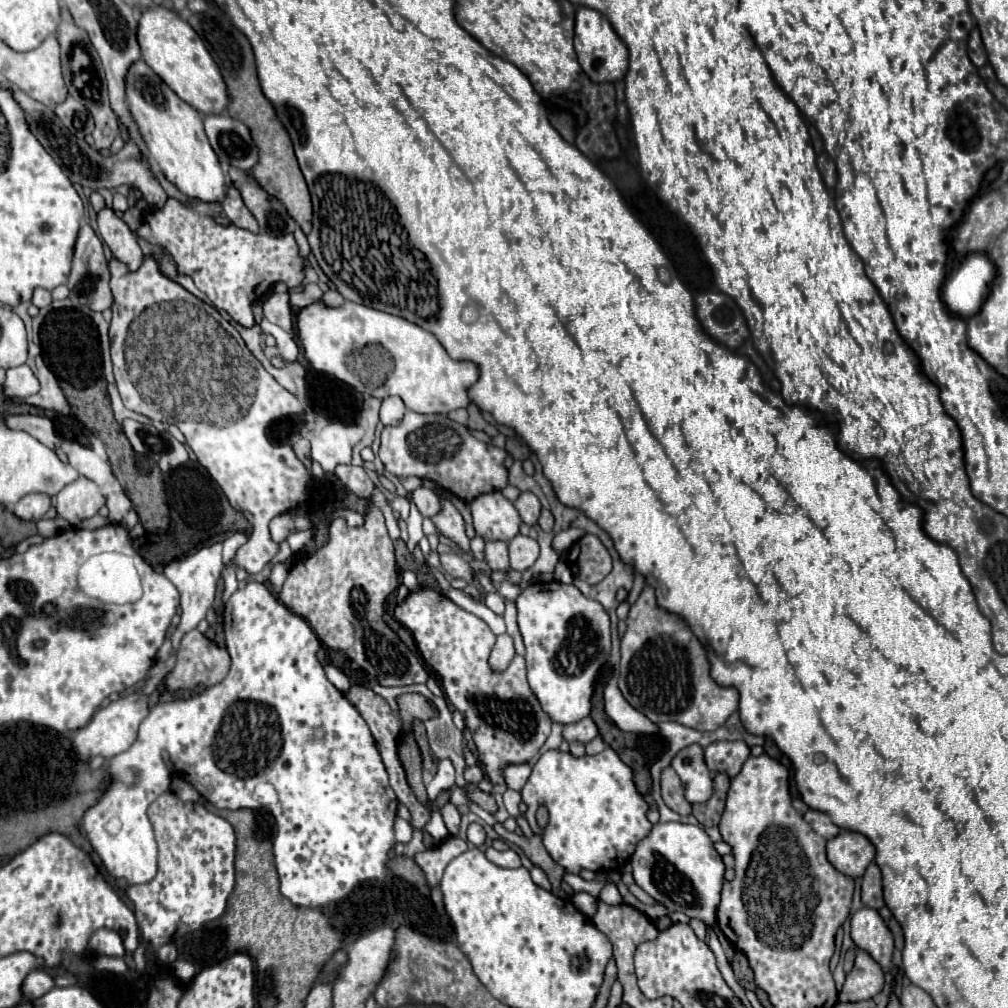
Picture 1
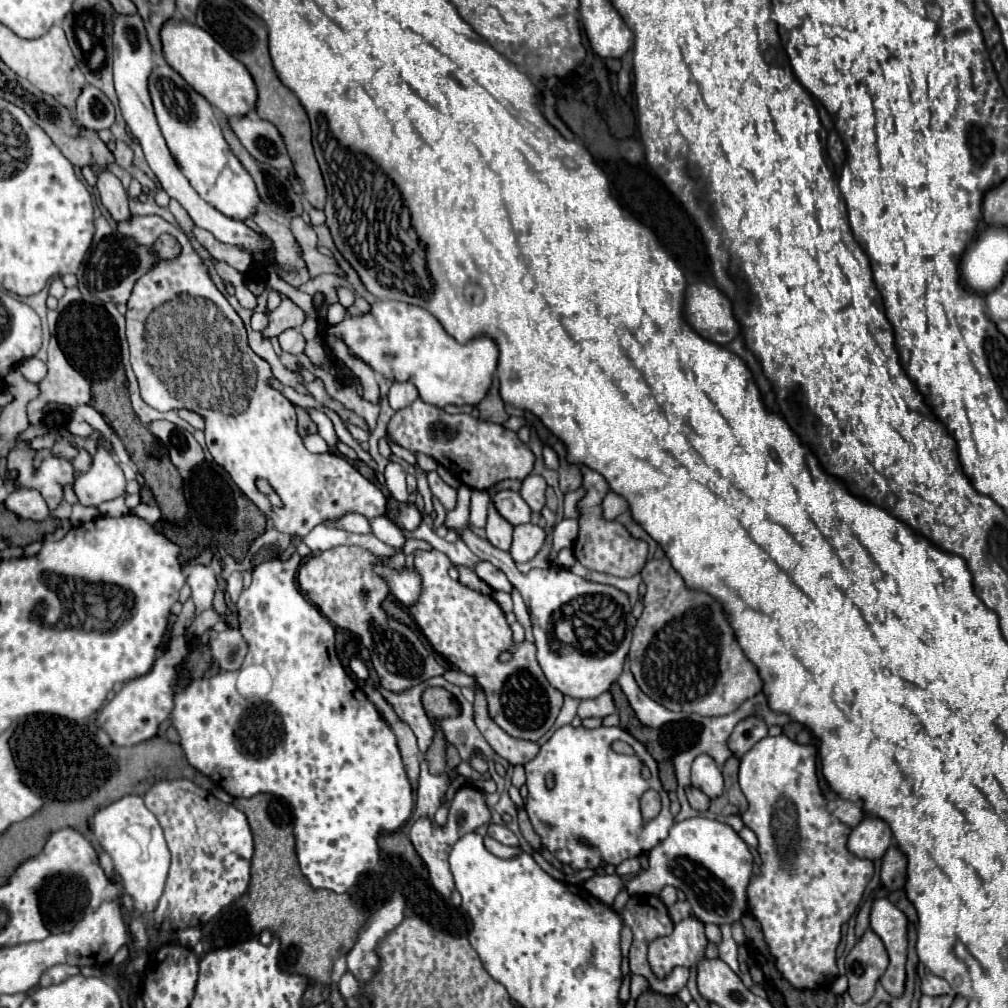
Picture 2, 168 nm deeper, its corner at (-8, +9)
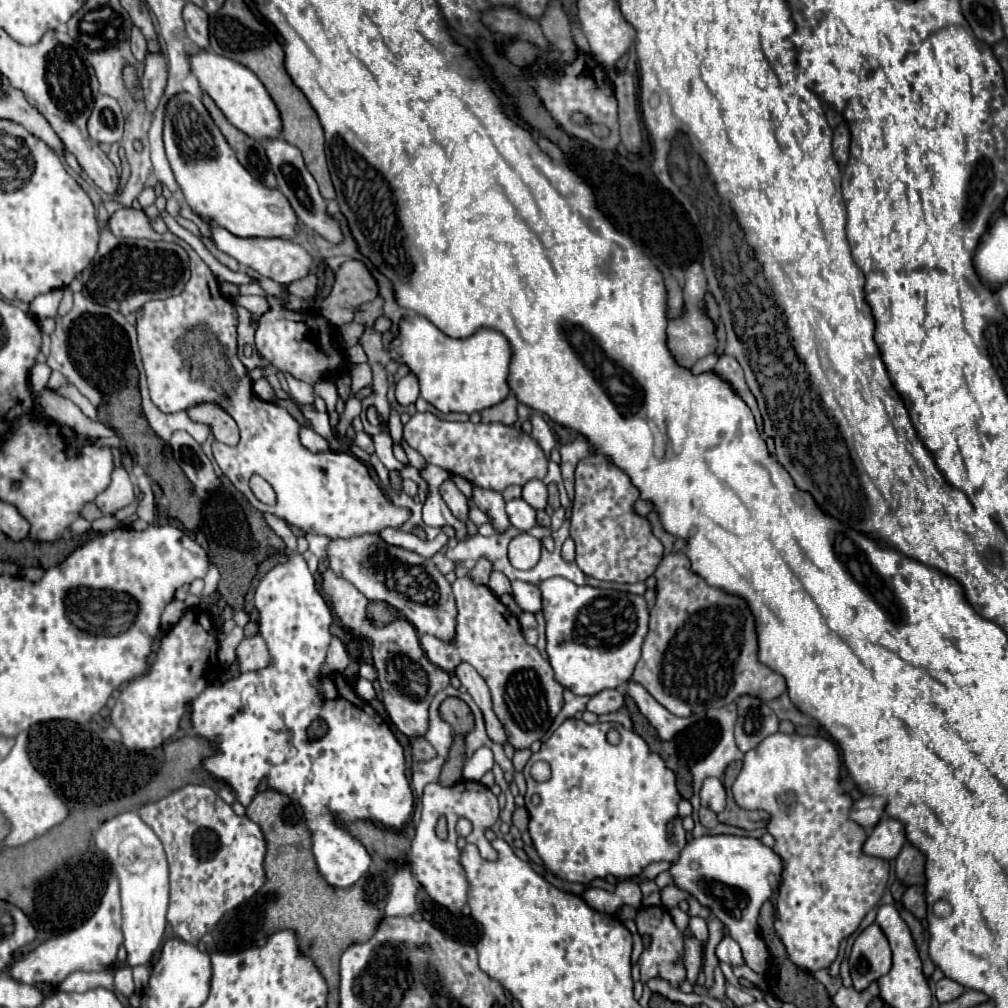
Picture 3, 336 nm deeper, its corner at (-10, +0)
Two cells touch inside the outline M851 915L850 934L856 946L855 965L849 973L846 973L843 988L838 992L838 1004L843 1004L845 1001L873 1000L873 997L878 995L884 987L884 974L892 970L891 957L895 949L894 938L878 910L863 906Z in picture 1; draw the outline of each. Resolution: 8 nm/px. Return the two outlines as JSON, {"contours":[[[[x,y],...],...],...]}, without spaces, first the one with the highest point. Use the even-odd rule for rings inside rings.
{"contours":[[[[863,906],[851,915],[850,934],[856,948],[867,951],[884,974],[892,970],[894,938],[878,910]]],[[[856,948],[854,962],[853,969],[846,973],[843,988],[838,992],[838,1004],[873,1000],[884,987],[884,971],[867,951]]]]}

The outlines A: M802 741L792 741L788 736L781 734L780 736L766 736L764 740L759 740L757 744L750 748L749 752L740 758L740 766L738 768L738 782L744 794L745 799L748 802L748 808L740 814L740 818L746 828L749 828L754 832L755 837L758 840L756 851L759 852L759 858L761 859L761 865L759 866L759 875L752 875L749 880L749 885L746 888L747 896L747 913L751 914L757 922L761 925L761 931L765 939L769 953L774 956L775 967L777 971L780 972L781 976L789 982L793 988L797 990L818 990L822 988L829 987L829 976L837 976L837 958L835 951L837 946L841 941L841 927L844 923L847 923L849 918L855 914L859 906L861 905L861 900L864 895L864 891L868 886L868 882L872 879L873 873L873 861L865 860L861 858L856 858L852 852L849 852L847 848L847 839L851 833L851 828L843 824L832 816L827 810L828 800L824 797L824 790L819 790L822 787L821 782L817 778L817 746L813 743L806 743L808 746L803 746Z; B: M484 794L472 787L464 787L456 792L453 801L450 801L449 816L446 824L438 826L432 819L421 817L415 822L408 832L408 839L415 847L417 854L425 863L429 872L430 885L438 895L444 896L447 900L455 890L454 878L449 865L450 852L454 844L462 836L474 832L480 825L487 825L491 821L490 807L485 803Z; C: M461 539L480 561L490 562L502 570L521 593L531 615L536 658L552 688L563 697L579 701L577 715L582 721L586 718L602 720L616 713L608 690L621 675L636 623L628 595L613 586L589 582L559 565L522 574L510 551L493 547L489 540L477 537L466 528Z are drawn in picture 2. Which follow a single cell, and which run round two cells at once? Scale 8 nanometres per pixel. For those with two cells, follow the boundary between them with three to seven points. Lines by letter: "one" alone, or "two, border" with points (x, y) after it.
A: one
B: one
C: two, border (607, 692), (600, 693), (591, 699), (582, 699), (579, 702)

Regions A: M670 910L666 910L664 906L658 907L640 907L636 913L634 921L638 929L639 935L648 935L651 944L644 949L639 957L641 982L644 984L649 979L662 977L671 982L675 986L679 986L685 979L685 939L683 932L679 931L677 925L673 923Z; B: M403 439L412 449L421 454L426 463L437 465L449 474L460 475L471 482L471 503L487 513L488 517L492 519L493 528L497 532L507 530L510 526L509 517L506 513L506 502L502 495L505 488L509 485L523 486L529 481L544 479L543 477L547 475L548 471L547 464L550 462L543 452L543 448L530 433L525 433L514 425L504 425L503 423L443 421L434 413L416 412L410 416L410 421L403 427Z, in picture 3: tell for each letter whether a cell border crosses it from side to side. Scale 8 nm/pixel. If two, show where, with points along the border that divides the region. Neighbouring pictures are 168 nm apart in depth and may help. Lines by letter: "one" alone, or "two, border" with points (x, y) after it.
A: one
B: two, border (472, 484), (487, 488), (501, 492)

